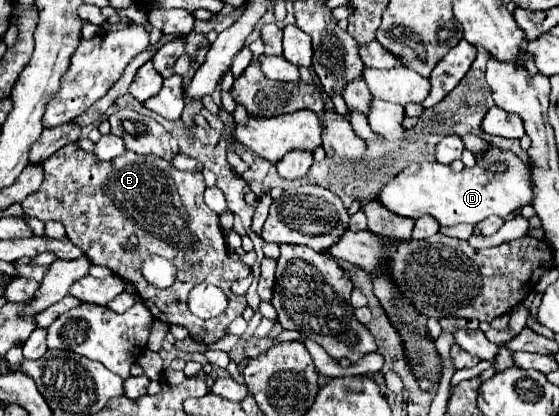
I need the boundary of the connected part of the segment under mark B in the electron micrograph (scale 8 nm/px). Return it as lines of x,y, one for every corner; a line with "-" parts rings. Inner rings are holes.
72,142
44,162
44,182
38,192
22,200
22,206
28,216
42,222
62,222
66,236
90,258
90,262
108,266
114,274
128,278
134,284
156,320
168,326
184,326
196,344
208,346
224,338
228,324
242,316
248,306
246,296
234,294
230,286
238,278
246,278
250,268
230,256
218,214
204,204
204,190
206,184
202,174
188,170
180,172
164,158
126,152
122,158
104,162
-
132,234
138,238
138,244
126,250
124,246
-
150,254
160,254
178,268
176,282
170,288
158,290
142,276
142,262
-
202,282
218,286
230,298
224,314
202,320
190,312
186,298
190,290
-
174,300
180,302
174,304

